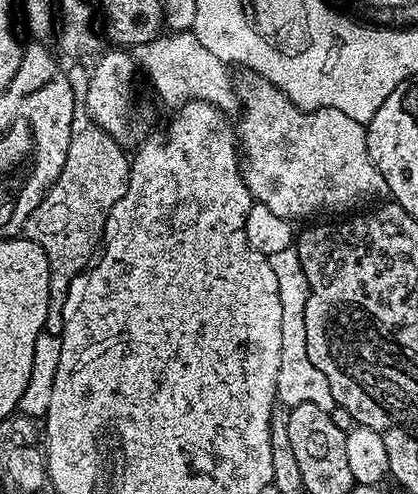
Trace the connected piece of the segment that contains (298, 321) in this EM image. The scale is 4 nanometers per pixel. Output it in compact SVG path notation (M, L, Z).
M297 247L280 250L280 254L268 257L273 272L276 274L276 286L280 286L280 310L282 311L282 349L278 357L278 399L279 405L287 409L301 404L320 406L320 410L330 412L335 407L332 390L328 386L328 378L308 362L306 353L306 331L304 330L304 308L310 293L304 270L300 266Z

